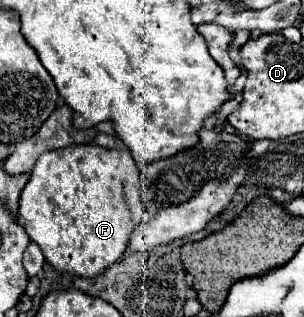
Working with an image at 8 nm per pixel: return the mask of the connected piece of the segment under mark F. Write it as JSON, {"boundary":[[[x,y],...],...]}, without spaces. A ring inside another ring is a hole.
{"boundary":[[[79,144],[45,152],[37,160],[31,178],[21,192],[17,216],[29,238],[39,244],[55,270],[81,278],[95,278],[123,258],[125,248],[129,246],[129,234],[133,234],[135,226],[149,220],[141,200],[141,170],[135,164],[133,154],[125,148],[109,150],[97,144]]]}

